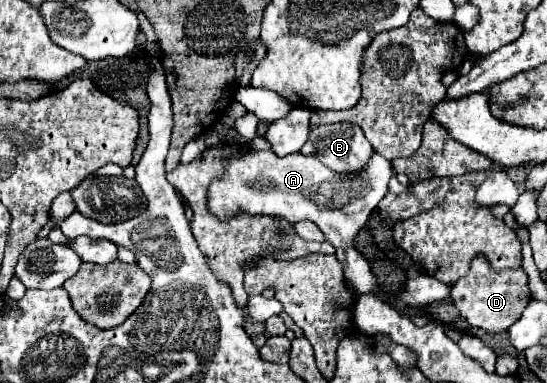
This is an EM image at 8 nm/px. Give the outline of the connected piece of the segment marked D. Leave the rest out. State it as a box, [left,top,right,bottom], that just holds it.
[451,261,531,333]

